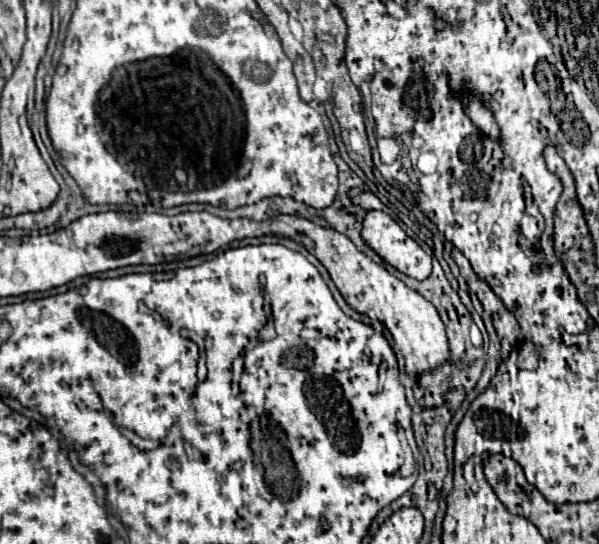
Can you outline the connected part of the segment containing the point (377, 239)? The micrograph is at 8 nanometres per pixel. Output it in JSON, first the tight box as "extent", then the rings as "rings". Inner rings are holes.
{"extent":[362,211,432,279],"rings":[[[384,211],[366,213],[362,239],[386,263],[396,267],[404,275],[410,275],[414,279],[426,279],[432,271],[430,257]]]}

